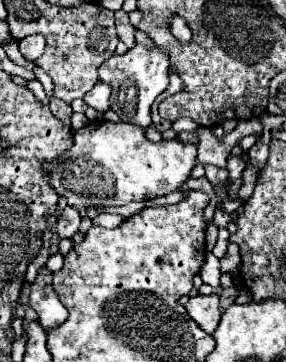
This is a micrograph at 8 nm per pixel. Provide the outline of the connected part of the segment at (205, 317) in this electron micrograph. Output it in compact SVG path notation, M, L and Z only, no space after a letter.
M211 293L211 295L195 295L189 299L189 303L185 305L187 313L191 319L195 319L195 323L205 331L205 333L213 333L219 325L221 319L221 309L219 309L219 295Z

